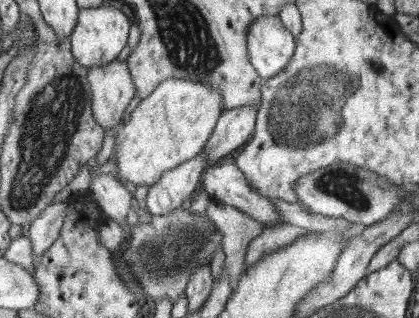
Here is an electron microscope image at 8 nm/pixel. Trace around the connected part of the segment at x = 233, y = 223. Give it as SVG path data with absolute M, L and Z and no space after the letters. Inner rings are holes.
M211 198L206 215L216 224L218 232L224 236L222 250L225 256L223 269L230 278L231 296L238 286L244 270L248 244L264 229L263 224L239 209Z

